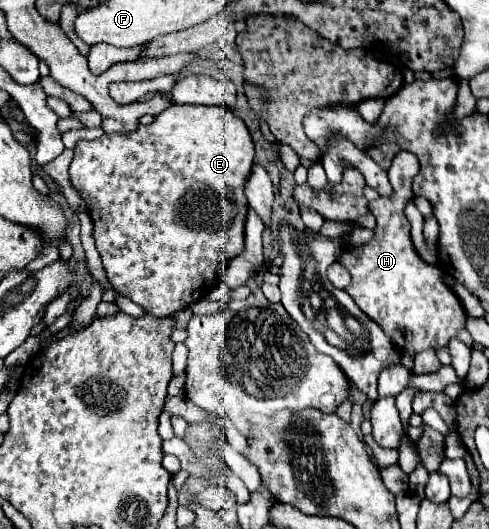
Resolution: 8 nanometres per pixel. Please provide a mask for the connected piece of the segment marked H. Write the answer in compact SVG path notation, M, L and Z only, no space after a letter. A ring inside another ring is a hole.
M398 152L388 168L388 178L394 188L392 198L378 198L368 204L370 212L376 216L374 240L360 248L346 248L338 262L346 266L352 274L352 284L346 292L352 296L356 306L372 318L386 336L404 352L422 352L426 348L446 346L460 328L464 328L466 312L460 300L444 284L444 274L440 268L424 264L414 252L410 240L410 222L404 216L404 204L412 198L412 178L418 174L420 164L412 152Z

